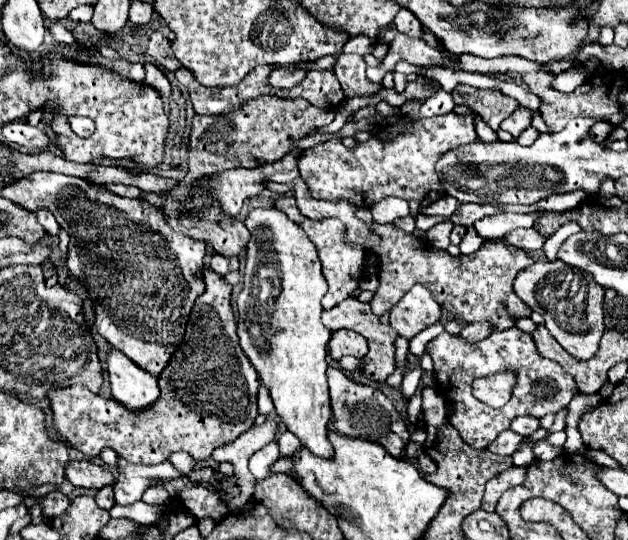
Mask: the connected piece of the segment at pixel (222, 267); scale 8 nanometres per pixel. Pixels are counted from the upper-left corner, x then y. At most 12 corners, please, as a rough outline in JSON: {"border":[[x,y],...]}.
{"border":[[213,252],[211,268],[225,276],[237,270],[239,262],[233,256]]}

